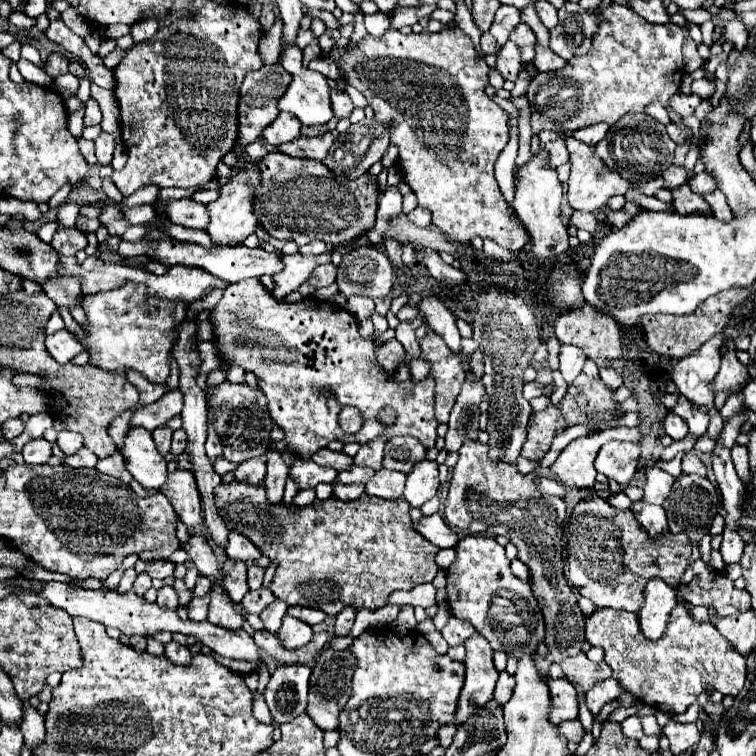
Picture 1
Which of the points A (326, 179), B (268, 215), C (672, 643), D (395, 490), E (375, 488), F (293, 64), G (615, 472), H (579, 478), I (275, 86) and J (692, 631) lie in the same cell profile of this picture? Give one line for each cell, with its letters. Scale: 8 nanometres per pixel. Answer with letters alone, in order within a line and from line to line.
A B
C J
D E
F
G
H
I

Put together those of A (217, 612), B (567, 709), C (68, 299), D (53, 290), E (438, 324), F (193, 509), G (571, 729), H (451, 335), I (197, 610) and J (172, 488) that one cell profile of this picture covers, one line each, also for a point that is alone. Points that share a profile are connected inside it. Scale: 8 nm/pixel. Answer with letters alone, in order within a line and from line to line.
A
B
C D
E H
F J
G
I

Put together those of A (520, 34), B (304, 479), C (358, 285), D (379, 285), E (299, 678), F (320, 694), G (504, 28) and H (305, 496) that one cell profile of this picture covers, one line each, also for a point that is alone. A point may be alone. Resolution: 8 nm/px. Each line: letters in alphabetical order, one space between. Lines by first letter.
A
B
C D
E
F
G
H

